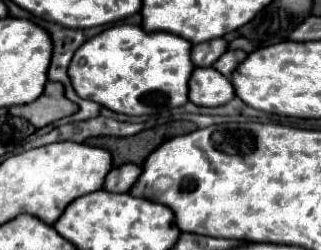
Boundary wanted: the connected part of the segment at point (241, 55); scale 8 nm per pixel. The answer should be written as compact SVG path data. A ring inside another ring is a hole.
M228 49L212 67L216 67L216 71L220 71L222 75L232 75L232 71L246 59L246 51L240 51L240 49Z

